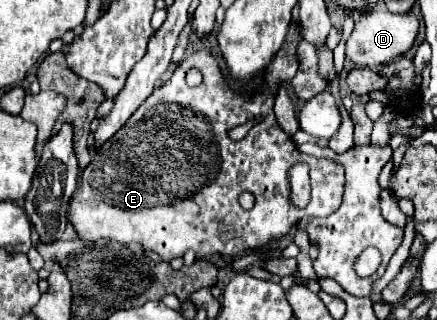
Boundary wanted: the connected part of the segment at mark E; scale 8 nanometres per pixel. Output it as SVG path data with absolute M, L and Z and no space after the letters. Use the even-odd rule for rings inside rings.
M198 51L186 57L176 71L138 107L130 121L94 151L90 165L84 167L80 187L68 205L68 225L72 225L76 239L86 243L98 243L102 239L116 243L140 243L146 251L154 251L164 261L182 257L188 249L192 249L198 257L206 257L210 253L238 255L246 249L264 247L270 241L284 237L302 217L332 215L342 201L346 183L344 167L332 159L318 159L300 153L292 137L280 131L272 105L272 91L240 97L228 89L216 59L208 51ZM192 67L196 67L204 79L196 87L186 83L186 73ZM252 119L258 119L258 123L252 125L244 139L234 141L230 131ZM294 163L310 165L312 199L306 209L296 209L288 201L290 187L286 173ZM242 191L252 191L256 195L256 205L250 211L244 211L238 203L238 195Z

